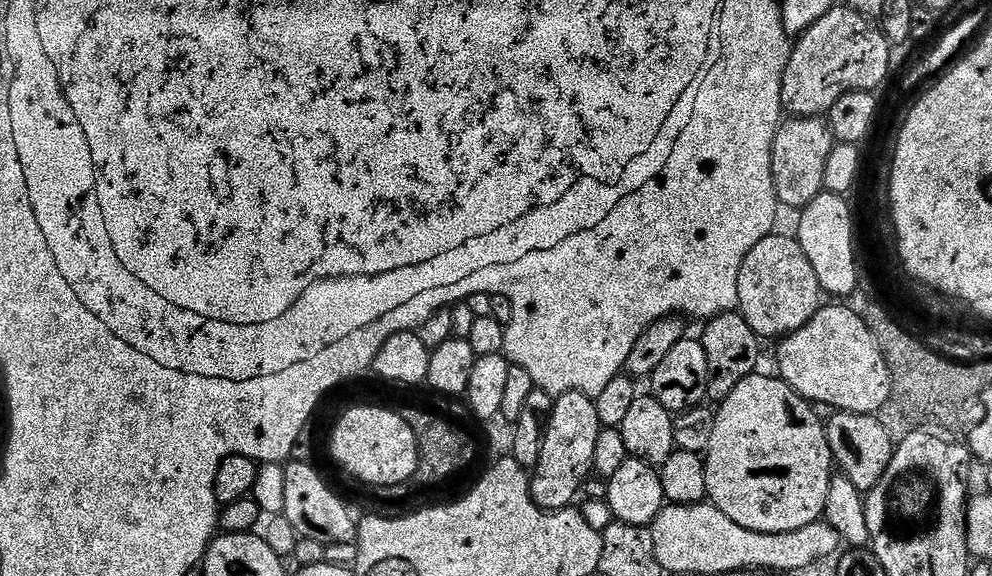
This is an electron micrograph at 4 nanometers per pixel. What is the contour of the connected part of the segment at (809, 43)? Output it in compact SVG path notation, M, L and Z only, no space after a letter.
M837 6L830 14L822 14L810 30L793 43L790 58L784 62L782 102L789 117L818 116L831 112L842 97L851 92L875 93L888 76L892 64L893 45L869 17L847 6Z

